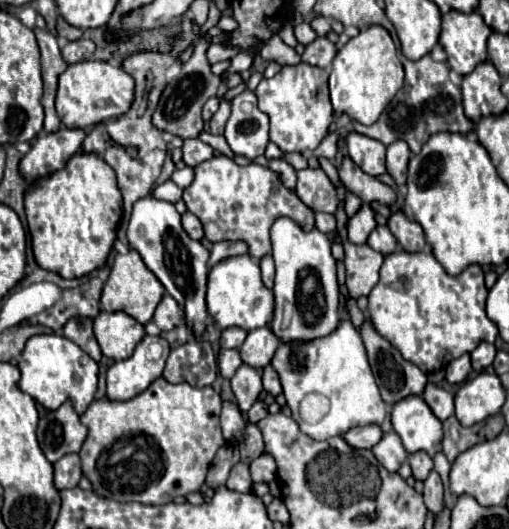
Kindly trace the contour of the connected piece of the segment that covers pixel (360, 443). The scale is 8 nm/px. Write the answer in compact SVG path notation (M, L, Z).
M365 425L365 427L353 427L351 431L347 431L347 435L343 435L343 439L347 443L351 443L351 447L355 449L371 449L373 445L377 445L383 437L383 431L379 425Z

